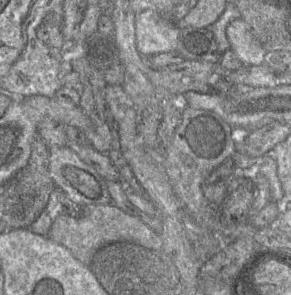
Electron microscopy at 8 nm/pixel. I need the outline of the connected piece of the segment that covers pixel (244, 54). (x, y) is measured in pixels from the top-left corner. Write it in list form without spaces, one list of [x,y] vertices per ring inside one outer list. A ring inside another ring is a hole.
[[[242,18],[235,19],[228,24],[226,36],[230,49],[243,63],[243,66],[258,66],[264,63],[267,51],[253,36]]]

